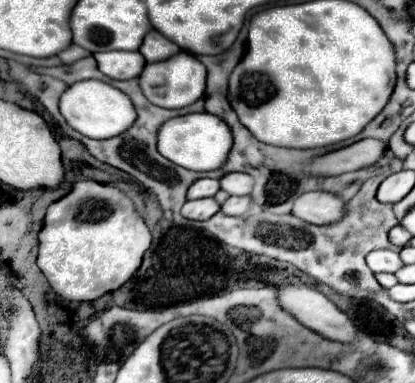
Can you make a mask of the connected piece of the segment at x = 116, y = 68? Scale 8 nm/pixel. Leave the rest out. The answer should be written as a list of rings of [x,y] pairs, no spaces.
[[[98,52],[98,68],[112,80],[130,80],[140,76],[146,60],[140,52]]]

